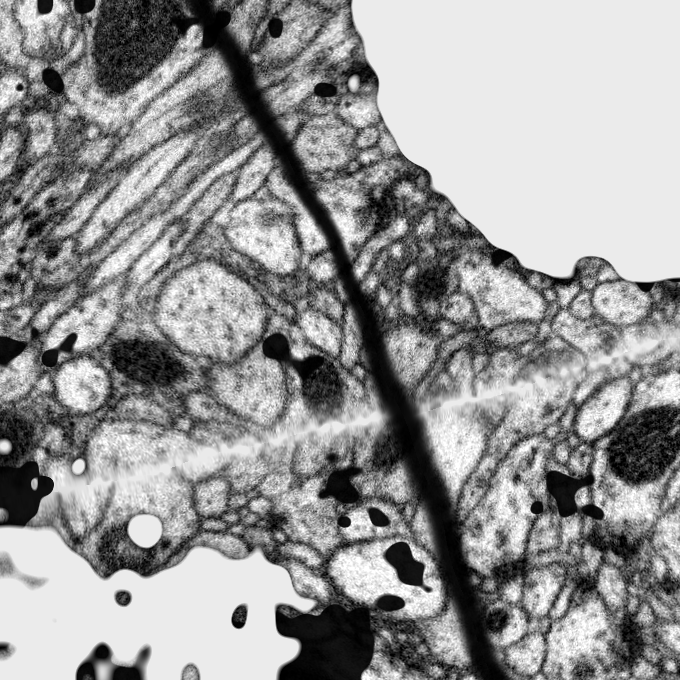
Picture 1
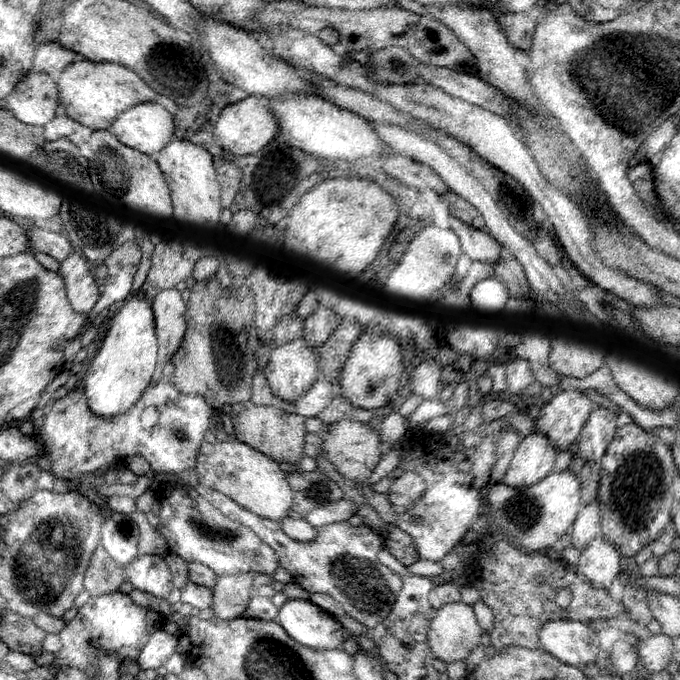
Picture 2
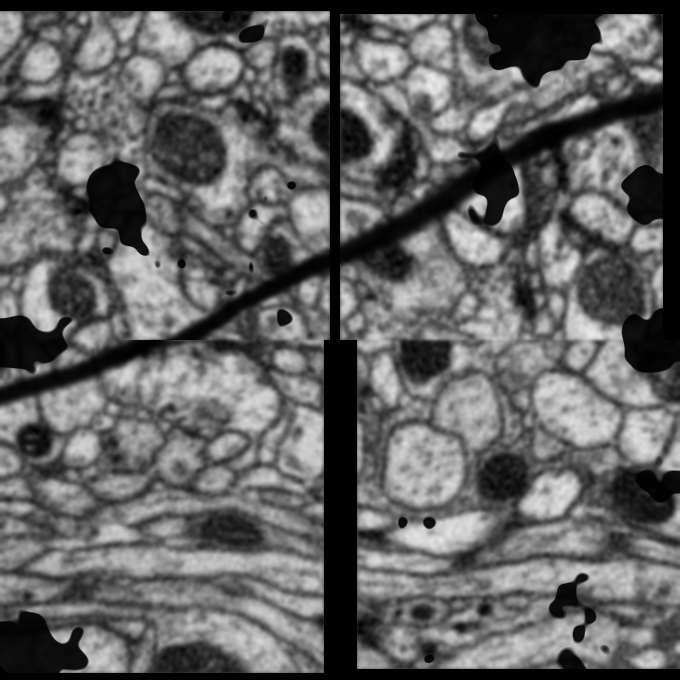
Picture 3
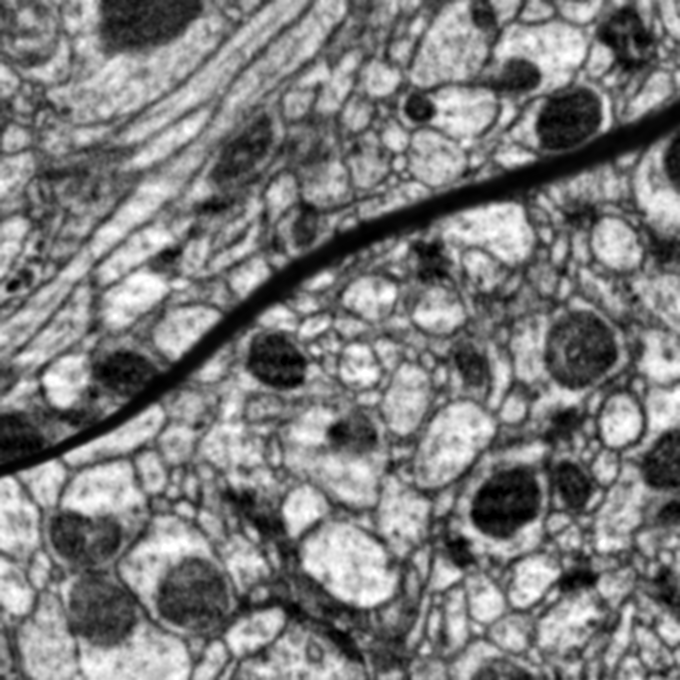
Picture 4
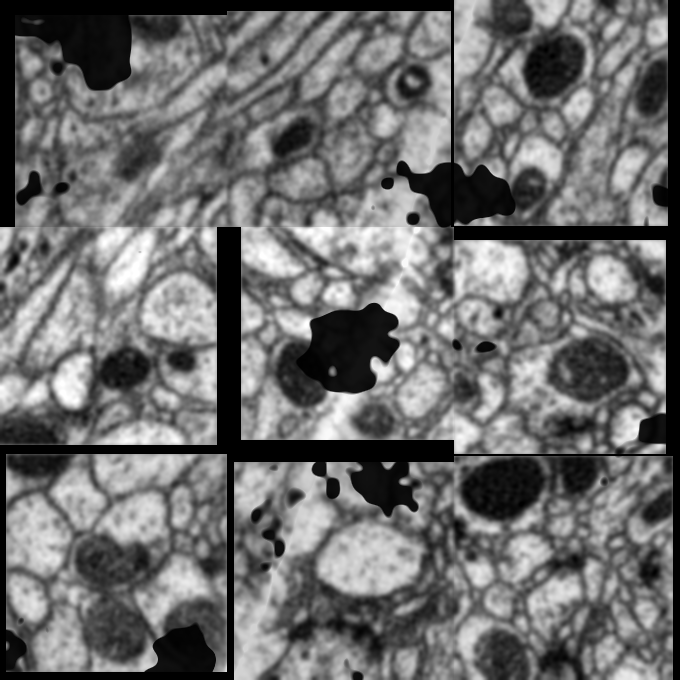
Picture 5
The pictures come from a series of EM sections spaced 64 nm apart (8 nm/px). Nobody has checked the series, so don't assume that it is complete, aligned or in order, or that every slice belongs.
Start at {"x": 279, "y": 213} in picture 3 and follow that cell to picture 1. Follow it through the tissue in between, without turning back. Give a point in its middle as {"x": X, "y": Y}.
{"x": 459, "y": 364}

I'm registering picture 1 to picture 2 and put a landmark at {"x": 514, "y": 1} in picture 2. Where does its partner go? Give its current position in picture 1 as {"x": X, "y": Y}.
{"x": 40, "y": 130}

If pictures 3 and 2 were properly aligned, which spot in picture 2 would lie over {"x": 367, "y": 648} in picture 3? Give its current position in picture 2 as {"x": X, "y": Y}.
{"x": 474, "y": 50}

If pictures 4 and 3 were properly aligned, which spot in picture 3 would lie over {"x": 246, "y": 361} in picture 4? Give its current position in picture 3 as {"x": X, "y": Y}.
{"x": 446, "y": 371}

